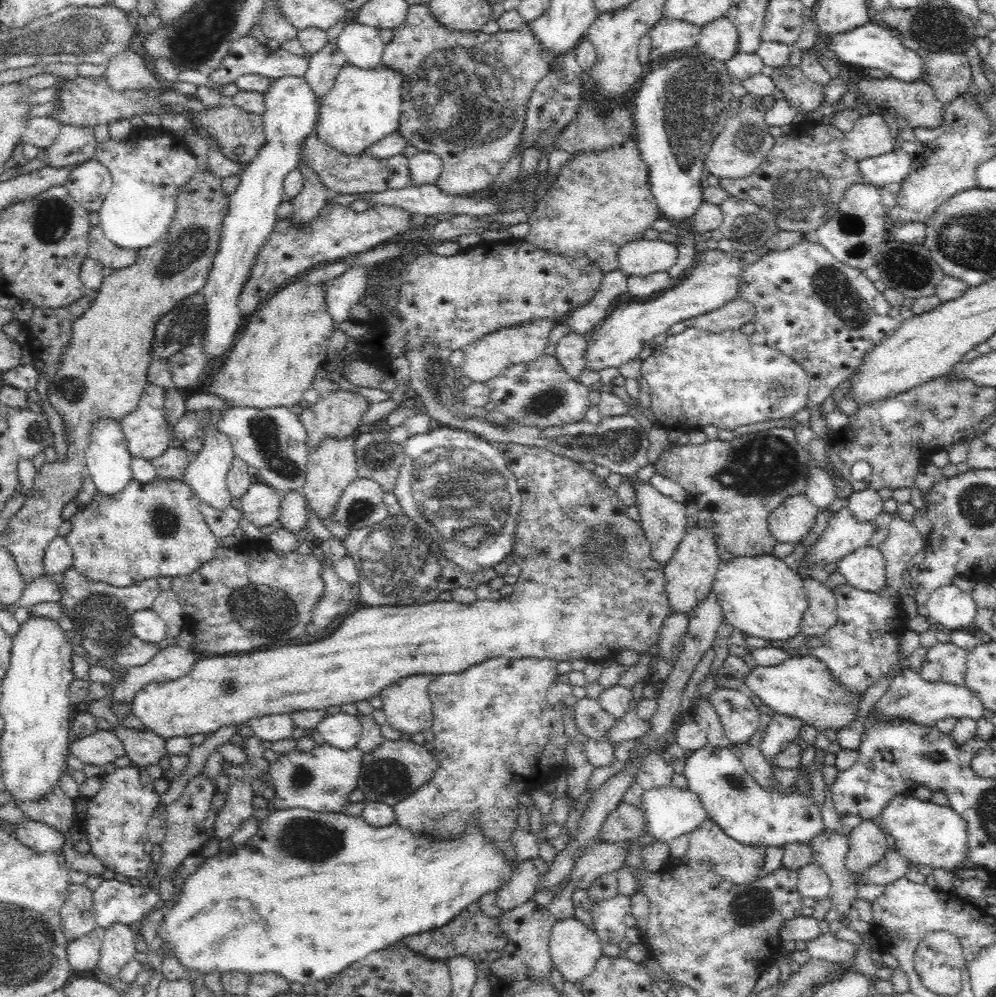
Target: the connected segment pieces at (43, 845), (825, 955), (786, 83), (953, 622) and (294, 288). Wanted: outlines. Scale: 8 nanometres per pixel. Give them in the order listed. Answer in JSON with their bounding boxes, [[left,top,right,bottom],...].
[[14,819,64,854],[806,932,856,964],[770,67,825,111],[925,584,977,632],[201,276,336,408]]

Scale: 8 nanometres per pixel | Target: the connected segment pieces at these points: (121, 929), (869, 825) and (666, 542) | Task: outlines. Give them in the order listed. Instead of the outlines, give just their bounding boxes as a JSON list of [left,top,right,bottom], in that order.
[[95,924,138,978],[845,820,888,875],[631,474,688,566]]

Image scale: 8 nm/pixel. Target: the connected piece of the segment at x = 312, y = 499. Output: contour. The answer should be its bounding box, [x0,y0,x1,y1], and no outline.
[302,437,358,519]

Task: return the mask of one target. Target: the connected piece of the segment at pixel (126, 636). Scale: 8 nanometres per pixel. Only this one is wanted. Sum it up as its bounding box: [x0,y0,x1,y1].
[59,566,172,663]

